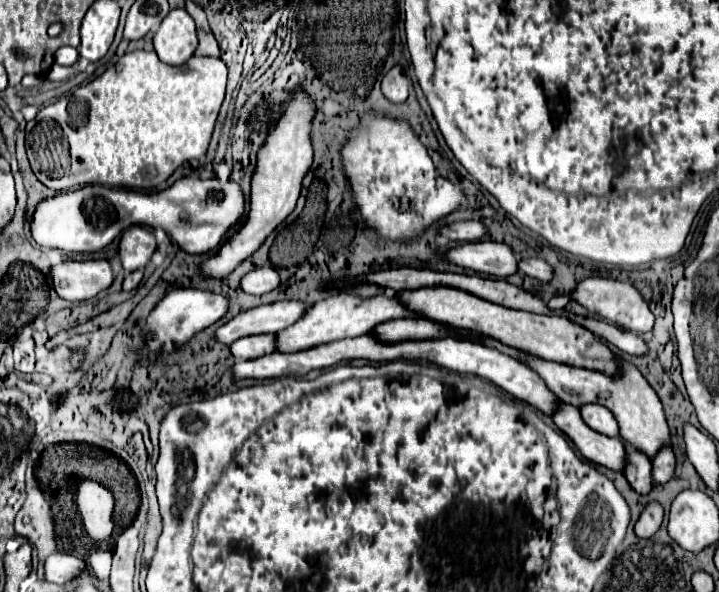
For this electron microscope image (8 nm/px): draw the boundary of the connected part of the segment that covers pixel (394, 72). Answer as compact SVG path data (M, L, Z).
M394 65L382 79L382 93L392 103L402 103L408 97L408 77L404 75L400 65Z

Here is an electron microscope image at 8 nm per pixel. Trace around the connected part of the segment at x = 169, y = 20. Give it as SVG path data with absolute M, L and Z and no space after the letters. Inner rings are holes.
M172 9L154 35L154 49L158 57L168 65L180 67L194 55L196 47L198 37L194 19L186 13L186 9Z

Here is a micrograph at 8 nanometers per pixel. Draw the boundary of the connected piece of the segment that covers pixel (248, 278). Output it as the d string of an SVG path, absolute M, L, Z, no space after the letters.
M272 265L258 267L250 273L246 273L240 281L242 291L250 293L250 295L264 295L264 293L276 289L278 285L280 285L280 277Z

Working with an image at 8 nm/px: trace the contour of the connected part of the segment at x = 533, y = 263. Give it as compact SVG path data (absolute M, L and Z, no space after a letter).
M526 259L526 261L520 261L520 271L542 281L542 283L550 283L552 277L554 277L554 269L542 261L542 259Z

